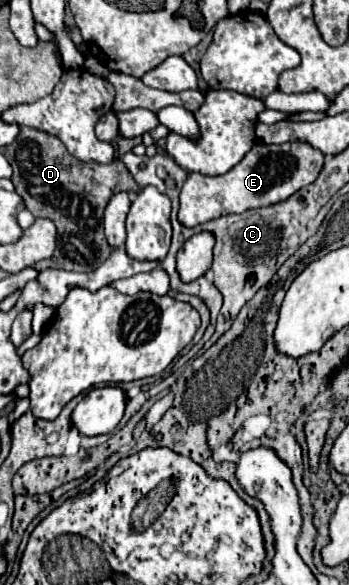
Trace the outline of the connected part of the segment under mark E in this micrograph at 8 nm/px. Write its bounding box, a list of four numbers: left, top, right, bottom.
[178,141,324,227]

